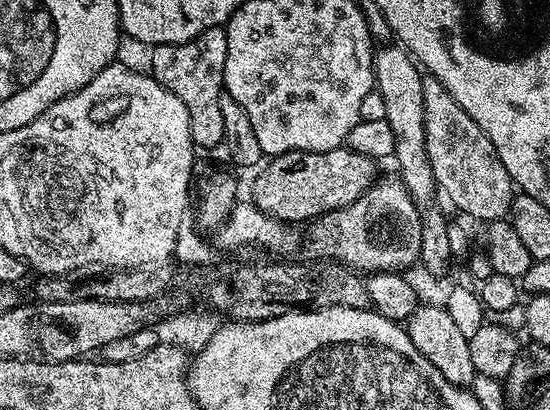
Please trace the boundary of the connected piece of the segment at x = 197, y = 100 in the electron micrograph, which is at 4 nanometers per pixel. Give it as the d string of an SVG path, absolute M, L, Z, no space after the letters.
M208 28L182 44L152 45L149 56L149 68L154 80L158 80L183 106L187 106L187 118L191 122L191 138L198 149L213 148L225 139L223 134L223 110L219 110L219 102L225 86L225 63L227 62L227 34L225 28Z

